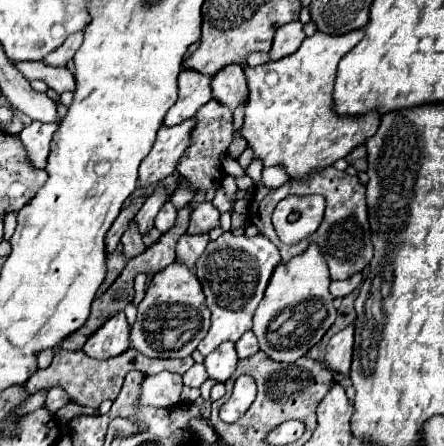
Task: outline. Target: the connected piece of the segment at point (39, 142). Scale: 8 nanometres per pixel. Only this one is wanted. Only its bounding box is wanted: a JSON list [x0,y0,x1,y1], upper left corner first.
[19,121,57,169]

